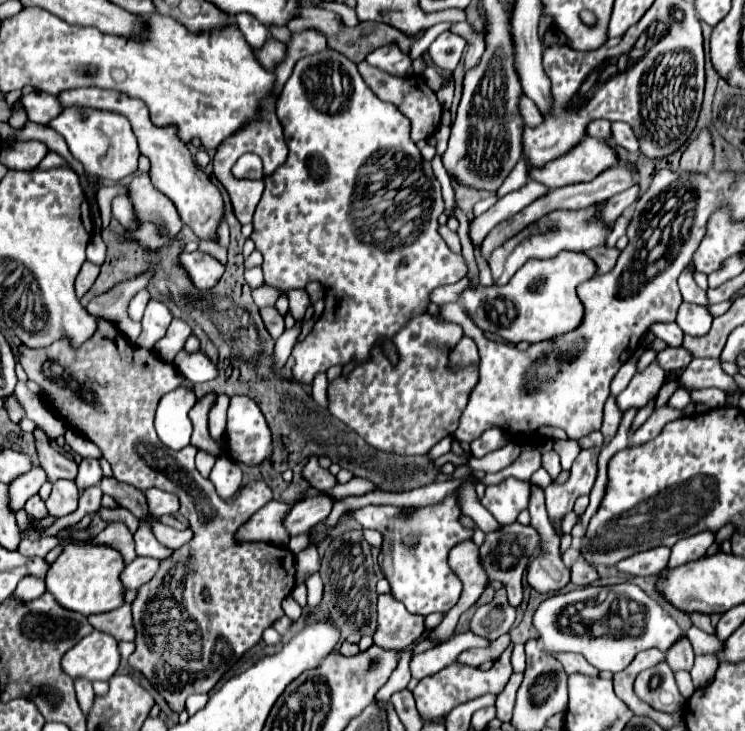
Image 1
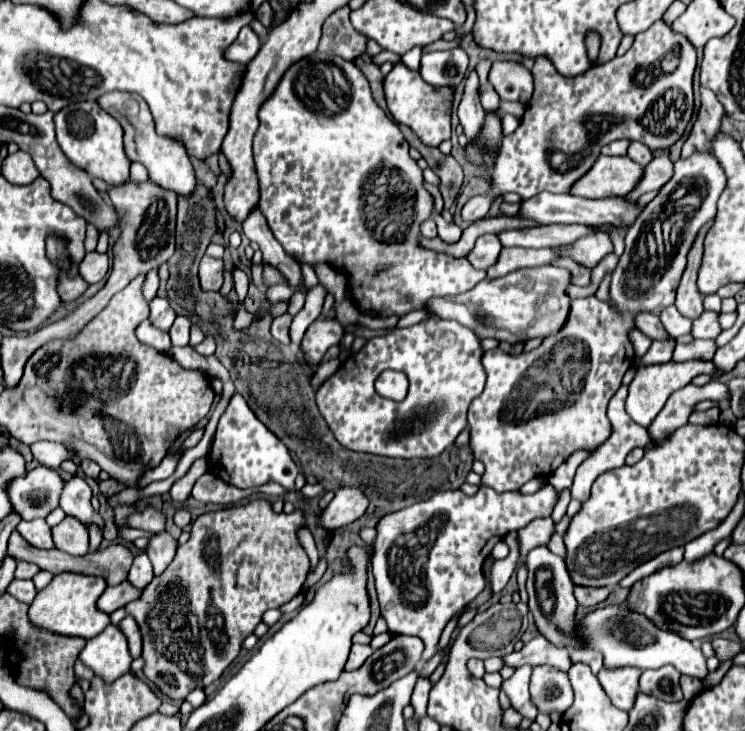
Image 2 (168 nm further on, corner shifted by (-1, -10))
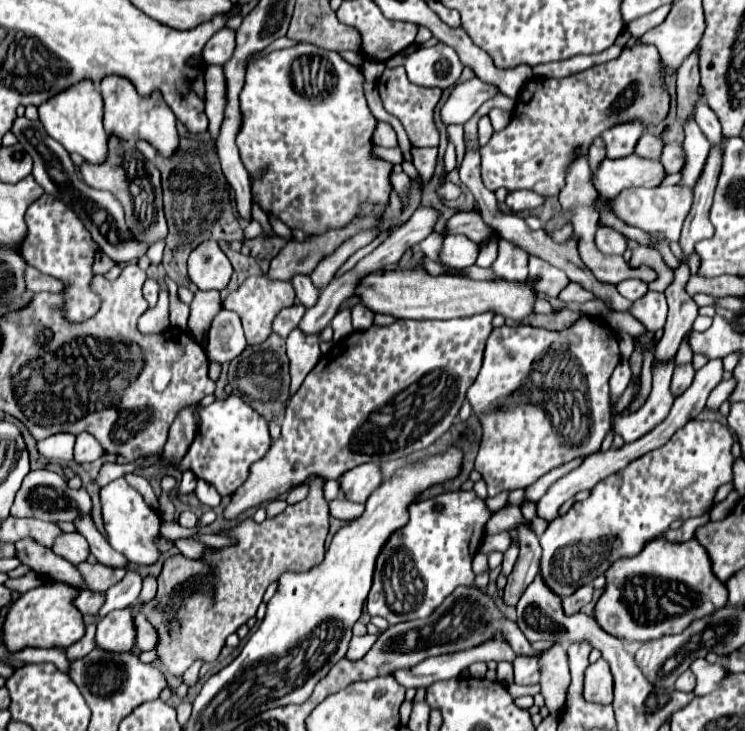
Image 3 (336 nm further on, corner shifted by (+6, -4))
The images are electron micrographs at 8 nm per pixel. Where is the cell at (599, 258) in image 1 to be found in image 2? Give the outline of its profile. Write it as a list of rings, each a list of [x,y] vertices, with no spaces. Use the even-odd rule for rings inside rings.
[[[560,258],[554,262],[554,266],[562,266],[562,268],[568,268],[572,272],[572,284],[576,286],[588,286],[590,284],[590,274],[592,274],[592,268],[586,268],[570,258]]]

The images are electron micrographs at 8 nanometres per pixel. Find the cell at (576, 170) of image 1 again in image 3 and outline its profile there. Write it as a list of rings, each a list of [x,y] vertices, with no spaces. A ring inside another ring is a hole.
[[[631,154],[619,160],[603,160],[593,176],[593,184],[603,196],[615,198],[627,188],[657,188],[665,174],[667,172],[659,160]]]

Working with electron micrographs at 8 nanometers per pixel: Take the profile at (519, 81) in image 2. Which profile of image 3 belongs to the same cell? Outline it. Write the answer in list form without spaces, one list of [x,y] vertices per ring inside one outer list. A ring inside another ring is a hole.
[[[471,78],[467,82],[459,82],[447,102],[441,106],[441,122],[445,126],[451,126],[451,124],[465,124],[473,114],[475,110],[493,96],[493,90],[491,86],[487,86],[485,82],[479,82],[479,78]]]

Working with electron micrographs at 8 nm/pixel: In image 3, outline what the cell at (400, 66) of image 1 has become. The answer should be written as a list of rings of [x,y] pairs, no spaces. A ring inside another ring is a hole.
[[[365,62],[363,64],[363,74],[367,82],[375,82],[379,78],[379,74],[383,74],[385,64],[383,62]]]

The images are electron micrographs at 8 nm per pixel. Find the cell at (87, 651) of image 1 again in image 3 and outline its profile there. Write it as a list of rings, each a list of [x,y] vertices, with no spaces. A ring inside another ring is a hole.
[[[123,608],[107,614],[97,624],[97,638],[95,644],[103,650],[127,652],[135,646],[135,624],[133,624],[133,610]]]

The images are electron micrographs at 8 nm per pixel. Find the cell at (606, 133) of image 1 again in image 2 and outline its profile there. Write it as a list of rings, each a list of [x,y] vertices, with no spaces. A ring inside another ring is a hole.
[[[614,140],[614,142],[610,142],[608,146],[602,148],[602,154],[608,154],[608,156],[622,156],[622,154],[626,154],[628,144],[630,144],[628,140]]]

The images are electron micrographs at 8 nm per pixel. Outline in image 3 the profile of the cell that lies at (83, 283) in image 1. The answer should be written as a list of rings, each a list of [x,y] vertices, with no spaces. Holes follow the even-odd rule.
[[[27,268],[25,270],[25,288],[29,292],[59,292],[63,290],[61,282],[55,282],[55,278],[39,274],[39,270],[35,268]]]

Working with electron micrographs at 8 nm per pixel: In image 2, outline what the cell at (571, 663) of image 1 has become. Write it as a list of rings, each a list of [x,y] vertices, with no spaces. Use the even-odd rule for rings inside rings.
[[[538,636],[530,642],[526,642],[522,646],[522,650],[516,650],[516,652],[504,656],[504,662],[506,662],[506,666],[514,666],[514,668],[524,666],[524,664],[530,664],[530,666],[548,664],[548,666],[560,668],[562,672],[568,672],[572,666],[568,650],[548,642],[544,636]]]

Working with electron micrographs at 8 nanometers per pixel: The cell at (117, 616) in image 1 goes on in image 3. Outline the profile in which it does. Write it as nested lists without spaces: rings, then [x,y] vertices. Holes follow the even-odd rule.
[[[137,614],[135,616],[135,628],[137,628],[137,642],[135,642],[135,646],[137,646],[137,650],[155,650],[157,646],[155,644],[159,644],[159,636],[157,636],[157,630],[155,630],[155,626],[147,620],[147,618],[143,618],[143,614]]]

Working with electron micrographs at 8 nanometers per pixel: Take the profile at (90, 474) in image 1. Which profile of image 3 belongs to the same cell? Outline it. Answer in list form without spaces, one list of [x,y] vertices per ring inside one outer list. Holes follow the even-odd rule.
[[[81,432],[77,436],[77,442],[75,442],[75,462],[79,462],[79,464],[93,462],[93,460],[101,458],[103,452],[105,450],[101,448],[101,444],[89,432]]]

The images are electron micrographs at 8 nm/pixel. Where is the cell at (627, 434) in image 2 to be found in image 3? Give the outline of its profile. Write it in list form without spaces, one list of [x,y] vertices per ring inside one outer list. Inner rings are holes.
[[[675,359],[665,364],[656,364],[652,368],[652,390],[643,408],[637,410],[635,414],[615,418],[615,434],[621,434],[625,442],[639,440],[667,418],[675,402],[675,396],[669,390],[674,368]]]

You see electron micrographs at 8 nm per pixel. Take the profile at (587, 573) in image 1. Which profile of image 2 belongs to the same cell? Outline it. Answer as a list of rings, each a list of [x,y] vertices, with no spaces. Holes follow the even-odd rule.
[[[576,586],[574,588],[574,596],[578,600],[580,606],[586,606],[586,608],[592,608],[596,604],[600,604],[602,600],[606,600],[610,594],[610,588],[588,588],[588,586]]]

